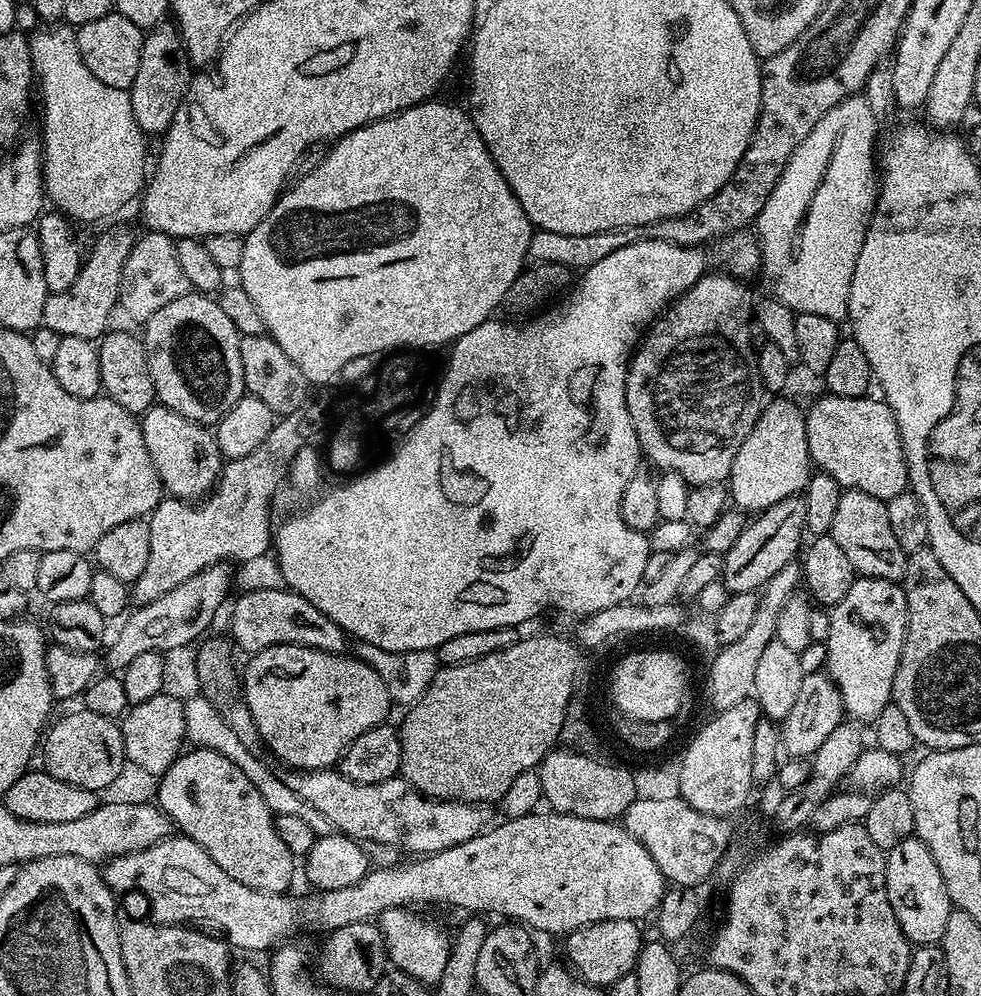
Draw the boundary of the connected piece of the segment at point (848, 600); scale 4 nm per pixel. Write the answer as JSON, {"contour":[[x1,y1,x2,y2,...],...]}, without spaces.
{"contour":[[860,576,853,580,846,598,831,609,828,621,830,630,826,641,826,671,841,698,841,706,848,716,856,720,875,721,876,716,892,700,894,674,902,654,908,629,906,594,894,580,878,580,873,576]]}

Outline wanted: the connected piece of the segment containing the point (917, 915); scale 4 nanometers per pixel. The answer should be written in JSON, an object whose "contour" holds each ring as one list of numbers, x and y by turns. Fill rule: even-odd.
{"contour":[[909,838,898,842,898,846,887,849,884,889,894,918,909,945,936,946,943,941,946,918,950,918,954,905,948,897,946,882,942,882,938,864,920,839]]}

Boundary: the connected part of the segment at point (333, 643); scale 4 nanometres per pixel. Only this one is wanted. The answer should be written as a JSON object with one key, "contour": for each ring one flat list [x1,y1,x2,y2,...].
{"contour":[[254,589,240,594,232,608,232,636,236,644,247,654,255,654,279,644,305,644,308,648,321,648,324,652,343,653,349,647,350,638,332,620,327,620,306,598,291,590]]}

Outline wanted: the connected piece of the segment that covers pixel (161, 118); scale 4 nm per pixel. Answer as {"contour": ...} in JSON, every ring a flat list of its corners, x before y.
{"contour":[[168,23,157,24,145,35,142,58,138,62,138,74,134,74,130,89,134,118,145,134,167,132,194,75,194,65,185,47,184,38,175,23]]}

